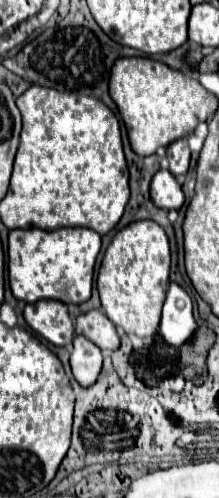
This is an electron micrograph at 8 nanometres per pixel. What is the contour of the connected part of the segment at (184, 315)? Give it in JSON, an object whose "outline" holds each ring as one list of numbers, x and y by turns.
{"outline":[[175,282,167,290,167,300,163,306,163,318,159,334,169,346,181,346,195,332,197,322,193,318,193,306,189,294]]}

